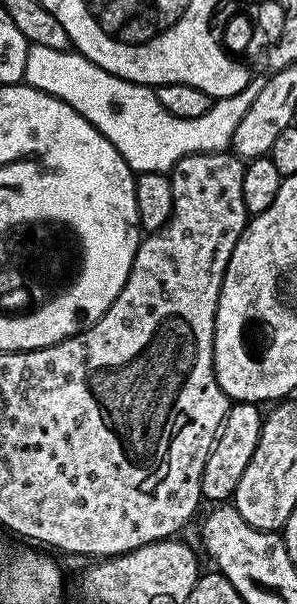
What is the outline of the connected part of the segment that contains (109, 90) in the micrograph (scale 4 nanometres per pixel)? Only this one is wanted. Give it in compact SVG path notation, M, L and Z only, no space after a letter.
M30 45L27 52L23 82L75 108L75 112L83 115L121 153L129 169L137 174L172 171L173 165L188 154L228 151L235 128L254 103L262 85L260 81L251 80L243 92L235 92L235 96L230 98L216 99L212 108L203 112L203 116L183 120L179 116L171 116L171 112L159 104L156 89L123 80L72 49L35 45Z

